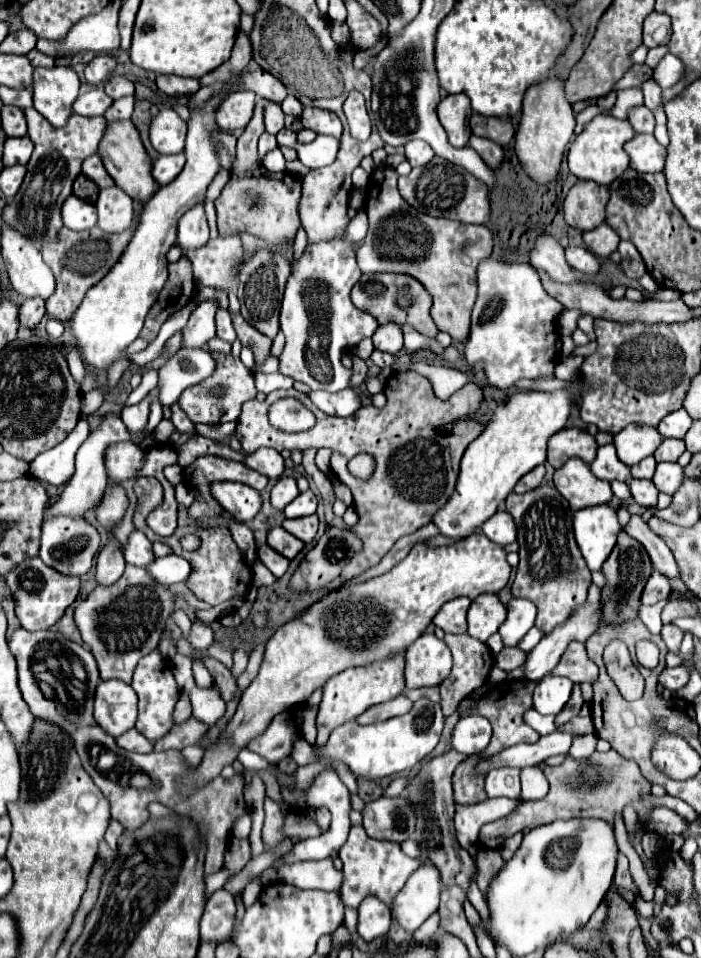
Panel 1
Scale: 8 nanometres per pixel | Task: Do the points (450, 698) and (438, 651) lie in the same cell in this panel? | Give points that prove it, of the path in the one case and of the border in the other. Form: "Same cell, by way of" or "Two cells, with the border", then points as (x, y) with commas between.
Two cells, with the border (439, 686), (451, 673), (453, 667), (453, 657), (450, 648), (443, 639)

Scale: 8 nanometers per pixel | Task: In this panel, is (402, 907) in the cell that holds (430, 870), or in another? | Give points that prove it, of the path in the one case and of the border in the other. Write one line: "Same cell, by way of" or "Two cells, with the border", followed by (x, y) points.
Same cell, by way of (418, 901)

